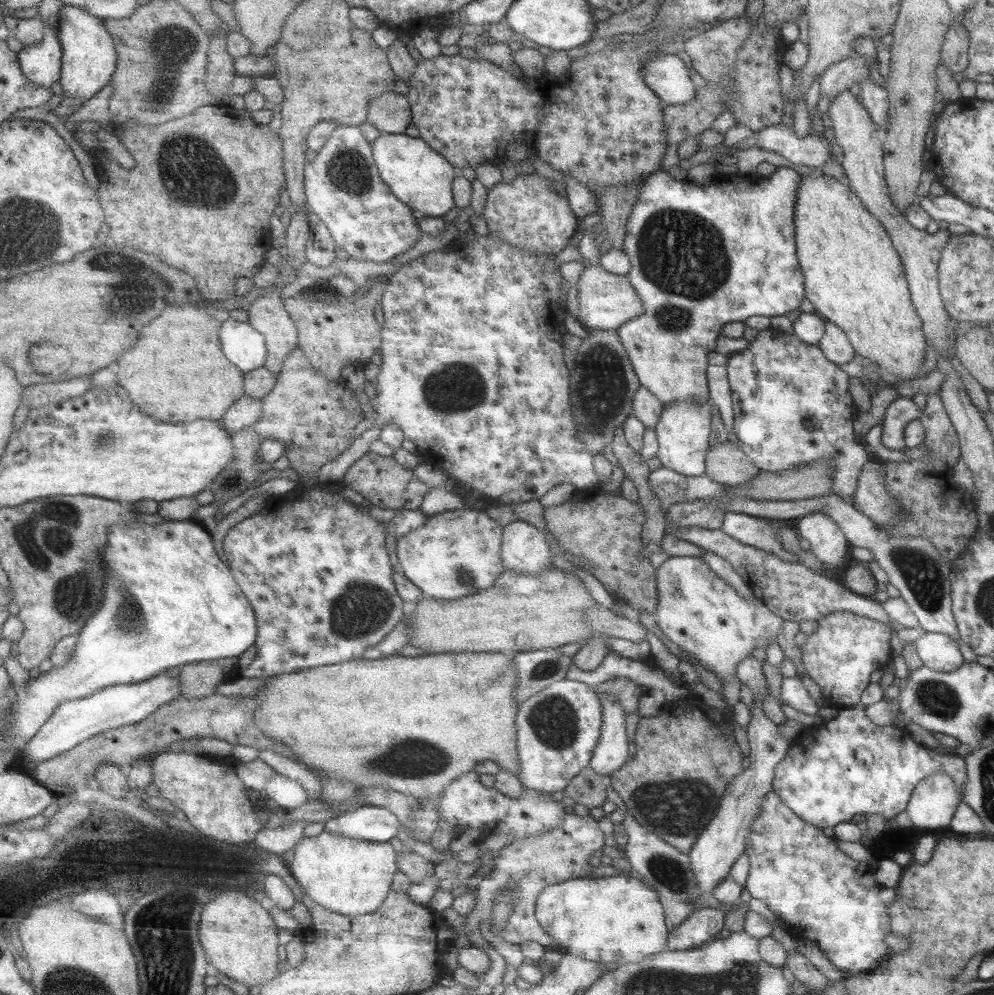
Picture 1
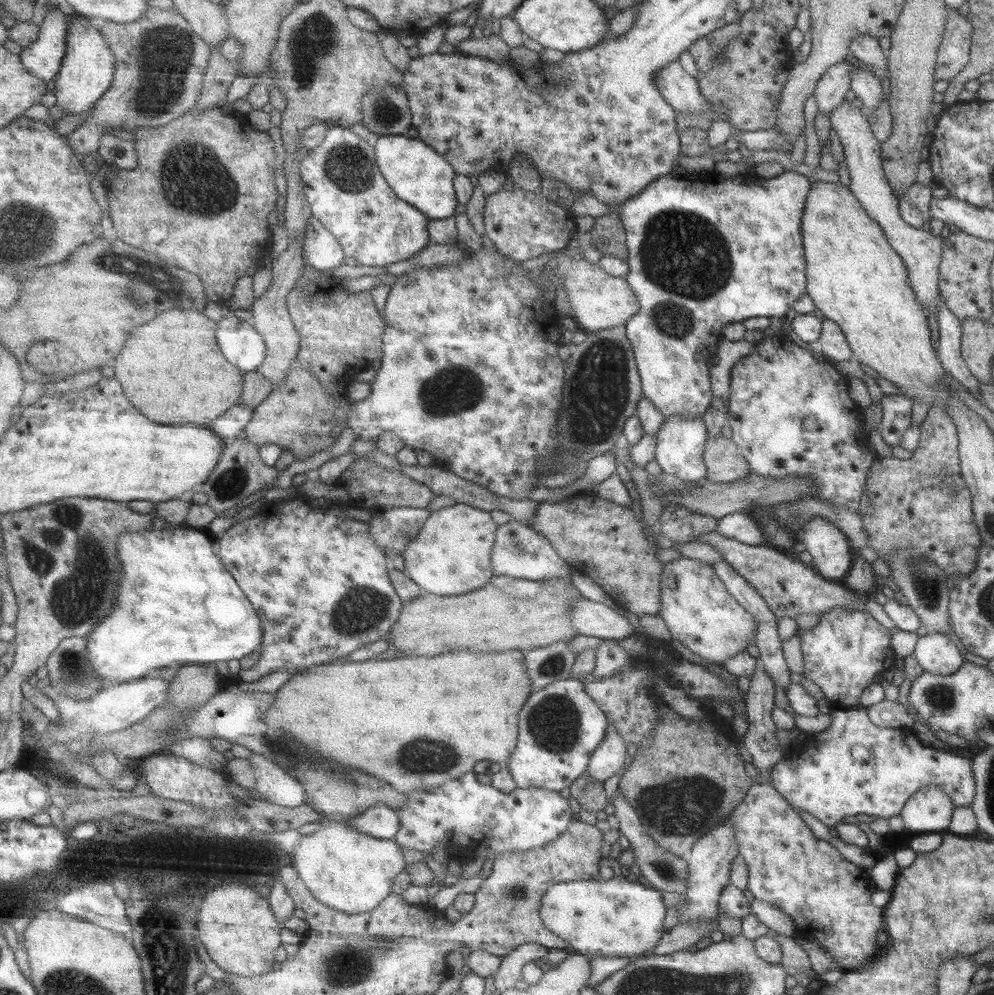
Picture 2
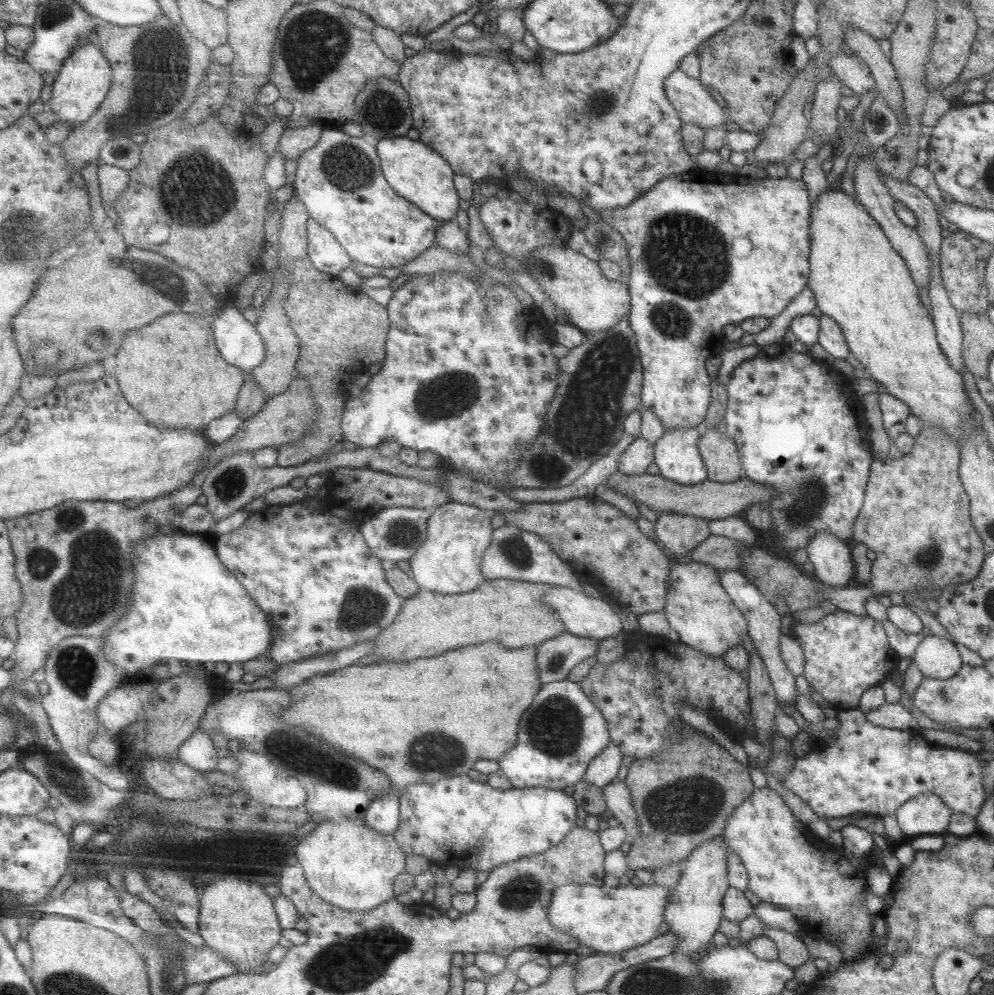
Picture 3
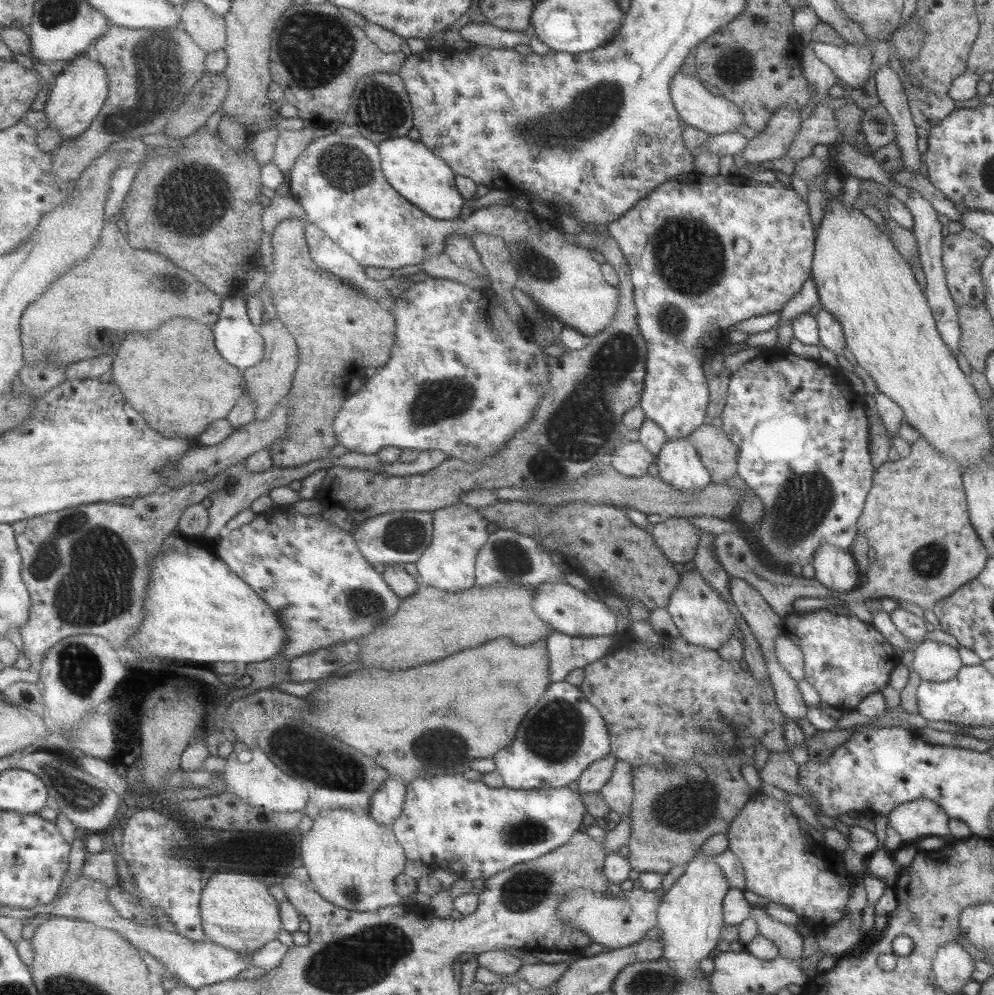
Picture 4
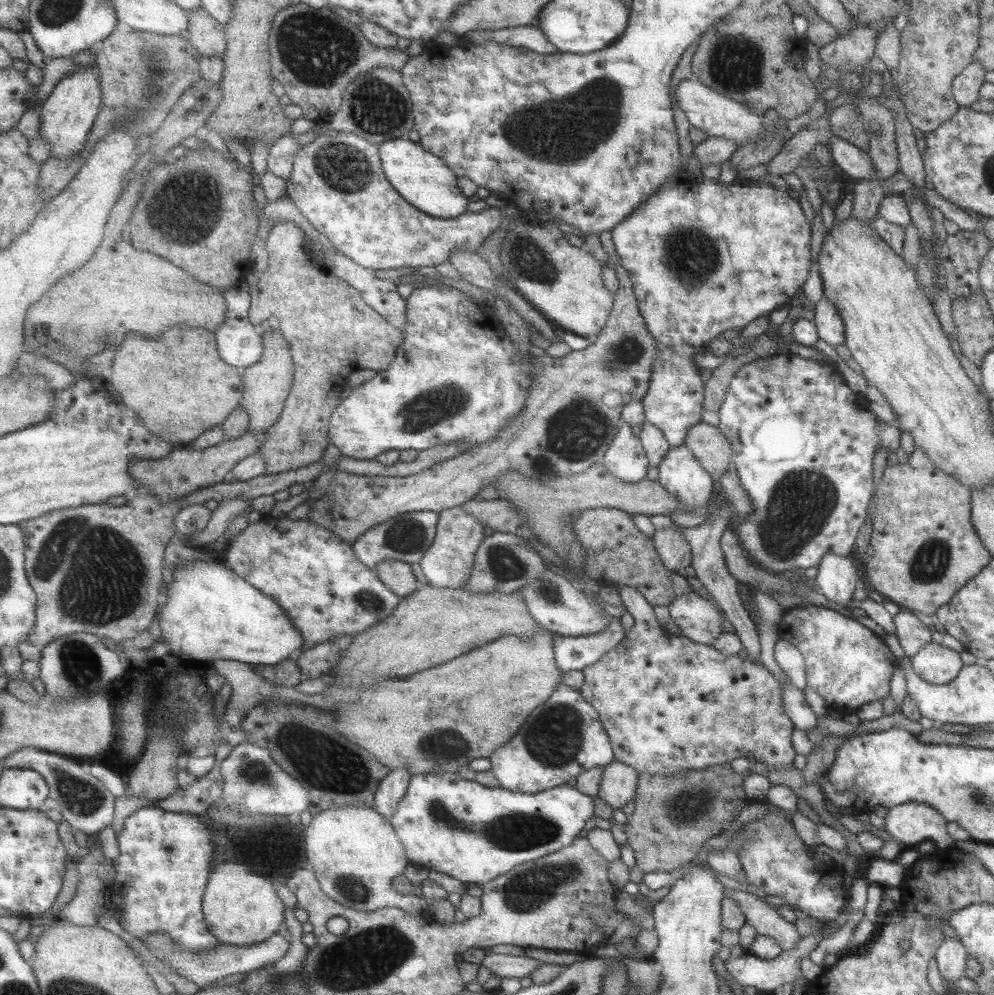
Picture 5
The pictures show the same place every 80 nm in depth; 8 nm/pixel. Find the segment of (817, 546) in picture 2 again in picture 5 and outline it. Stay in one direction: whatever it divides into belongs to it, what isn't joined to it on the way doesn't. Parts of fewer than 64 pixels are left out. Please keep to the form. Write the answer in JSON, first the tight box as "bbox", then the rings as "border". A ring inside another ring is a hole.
{"bbox":[816,554,857,606],"border":[[[823,554],[816,566],[816,592],[837,605],[850,606],[857,582],[855,562],[851,555]]]}

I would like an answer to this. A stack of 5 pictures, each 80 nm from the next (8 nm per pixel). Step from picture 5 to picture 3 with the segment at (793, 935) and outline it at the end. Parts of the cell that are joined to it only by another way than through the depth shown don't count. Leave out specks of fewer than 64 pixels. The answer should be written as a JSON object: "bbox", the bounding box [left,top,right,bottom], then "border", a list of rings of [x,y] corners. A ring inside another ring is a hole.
{"bbox":[763,925,810,970],"border":[[[764,925],[763,936],[769,938],[775,944],[779,963],[783,963],[793,970],[807,962],[810,957],[803,942],[789,932]]]}

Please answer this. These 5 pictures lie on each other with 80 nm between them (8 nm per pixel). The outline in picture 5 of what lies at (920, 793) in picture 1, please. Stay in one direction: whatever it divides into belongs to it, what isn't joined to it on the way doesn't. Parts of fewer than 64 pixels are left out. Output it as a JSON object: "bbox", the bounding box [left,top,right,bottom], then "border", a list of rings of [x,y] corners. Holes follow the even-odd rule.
{"bbox":[884,802,956,849],"border":[[[906,802],[888,809],[884,831],[902,844],[935,841],[936,848],[949,849],[956,844],[946,829],[946,820],[924,802]]]}

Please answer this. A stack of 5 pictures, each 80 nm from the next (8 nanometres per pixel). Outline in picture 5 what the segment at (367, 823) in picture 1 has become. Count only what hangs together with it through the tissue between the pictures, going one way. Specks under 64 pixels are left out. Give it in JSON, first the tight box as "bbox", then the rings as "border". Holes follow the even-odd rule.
{"bbox":[374,768,412,820],"border":[[[405,768],[392,770],[377,789],[374,808],[391,820],[398,811],[399,803],[405,798],[410,787],[412,773]]]}

